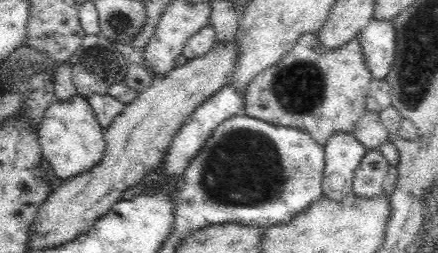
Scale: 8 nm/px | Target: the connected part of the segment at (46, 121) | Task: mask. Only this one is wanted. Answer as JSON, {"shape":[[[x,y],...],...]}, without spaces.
{"shape":[[[76,94],[67,99],[54,99],[47,106],[40,124],[38,142],[41,155],[53,164],[54,172],[57,172],[61,183],[64,183],[76,175],[90,171],[91,167],[100,162],[106,144],[103,132],[104,129],[85,96]]]}

